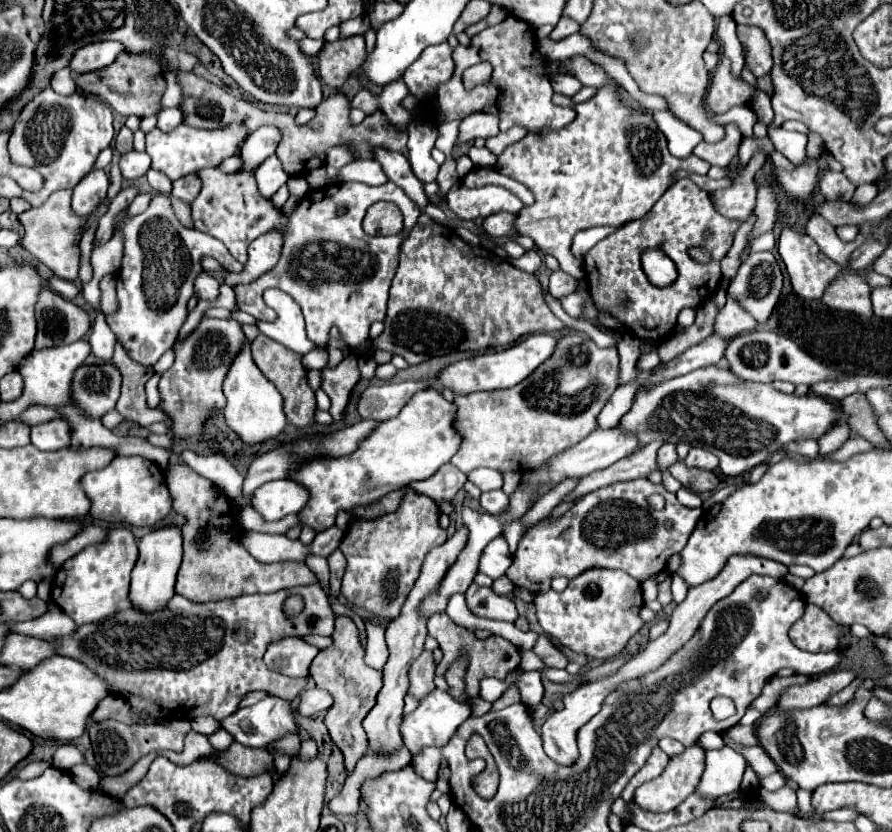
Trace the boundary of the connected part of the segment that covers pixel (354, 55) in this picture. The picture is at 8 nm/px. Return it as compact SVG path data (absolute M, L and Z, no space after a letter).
M362 35L326 43L324 51L320 53L318 73L326 85L340 89L344 81L360 69L360 63L364 63L364 59L366 59L366 45Z

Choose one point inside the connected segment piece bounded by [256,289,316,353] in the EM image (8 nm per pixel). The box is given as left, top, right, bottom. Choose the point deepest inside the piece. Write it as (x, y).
(288, 329)

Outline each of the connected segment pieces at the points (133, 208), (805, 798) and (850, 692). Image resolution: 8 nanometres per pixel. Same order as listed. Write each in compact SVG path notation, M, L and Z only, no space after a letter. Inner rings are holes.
M139 193L128 207L128 217L132 217L142 213L139 212L140 210L145 211L151 199L152 196L150 194Z
M801 788L796 791L796 794L800 812L803 813L803 815L811 815L814 813L815 811L811 805L811 794Z
M856 678L854 681L846 687L846 691L840 691L840 693L836 693L836 695L832 695L828 701L826 701L826 705L836 705L836 707L840 707L840 705L846 705L852 697L854 697L854 693L856 693L856 689L859 688L860 684L863 682L863 679Z

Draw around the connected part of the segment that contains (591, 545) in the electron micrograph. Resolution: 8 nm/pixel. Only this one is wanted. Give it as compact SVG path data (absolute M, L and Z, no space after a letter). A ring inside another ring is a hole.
M648 479L612 483L584 495L564 517L534 525L522 537L506 575L516 587L524 587L532 593L548 591L554 577L564 575L574 579L582 571L594 567L622 569L638 581L646 581L650 575L664 571L668 559L684 549L702 513L702 509L684 507L674 493L668 493L662 485L654 485ZM654 493L666 499L662 511L648 505L648 497ZM666 521L672 521L670 529Z

